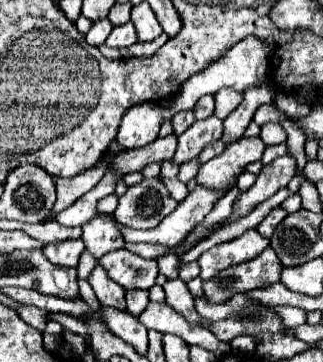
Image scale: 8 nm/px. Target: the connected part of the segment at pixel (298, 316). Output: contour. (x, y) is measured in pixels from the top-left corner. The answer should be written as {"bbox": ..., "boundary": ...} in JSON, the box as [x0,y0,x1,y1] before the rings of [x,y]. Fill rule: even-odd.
{"bbox":[274,307,306,327],"boundary":[[[274,307],[274,311],[282,317],[284,325],[288,327],[298,327],[298,325],[304,325],[306,323],[306,311],[298,309],[298,307]]]}

